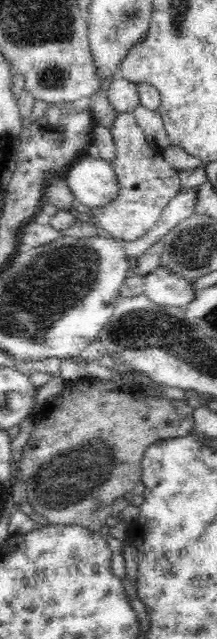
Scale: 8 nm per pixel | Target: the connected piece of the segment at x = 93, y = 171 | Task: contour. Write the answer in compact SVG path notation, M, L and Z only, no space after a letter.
M87 154L76 158L63 175L76 200L90 209L105 206L119 190L110 163Z

